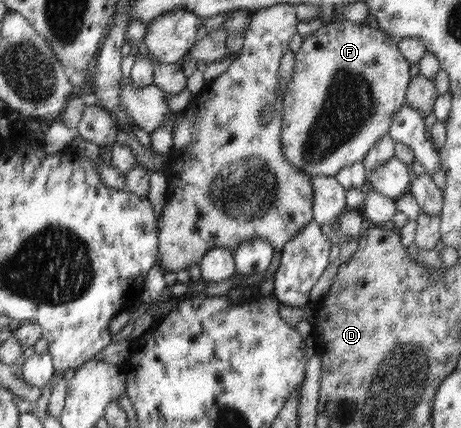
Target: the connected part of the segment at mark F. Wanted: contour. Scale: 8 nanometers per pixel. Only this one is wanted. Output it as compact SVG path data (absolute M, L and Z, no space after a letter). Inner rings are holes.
M342 19L342 21L332 21L326 23L324 26L316 29L313 34L308 34L303 40L303 46L295 54L295 65L292 77L288 79L286 88L282 98L283 104L283 132L282 141L284 148L284 155L287 156L288 161L298 169L308 173L310 177L315 178L320 176L335 176L343 170L344 167L359 163L364 160L368 150L382 138L388 135L391 130L392 116L400 111L400 108L407 104L407 88L411 84L412 74L410 74L410 64L402 58L403 54L398 52L399 44L392 42L390 35L384 34L383 30L376 30L376 28L369 27L365 23L358 21L350 21Z

